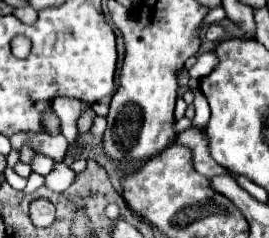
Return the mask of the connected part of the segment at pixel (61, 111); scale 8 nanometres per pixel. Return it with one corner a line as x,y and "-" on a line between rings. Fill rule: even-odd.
58,97
53,101
53,110
59,116
63,136
67,138
69,144
73,144
79,136
75,122
77,122
81,112
89,107
91,108
92,105
75,98

